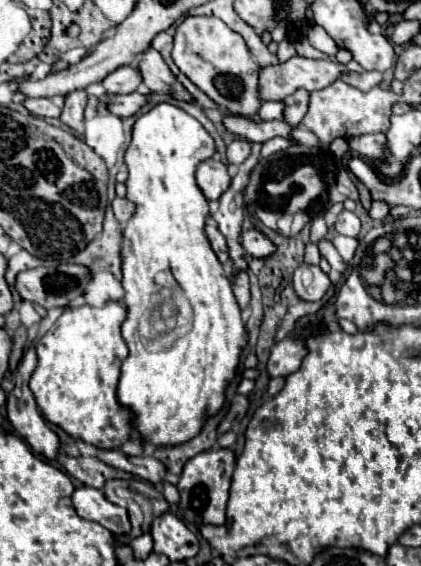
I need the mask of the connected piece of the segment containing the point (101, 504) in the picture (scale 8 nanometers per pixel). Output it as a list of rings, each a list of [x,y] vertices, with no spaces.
[[[80,487],[72,495],[72,503],[82,519],[100,523],[102,527],[110,529],[114,537],[130,533],[130,521],[126,509],[110,503],[100,489]]]

